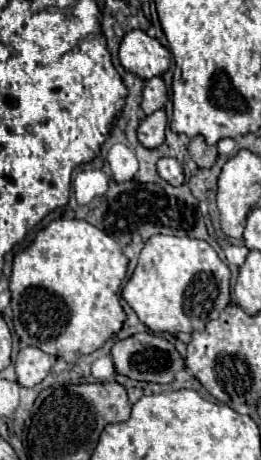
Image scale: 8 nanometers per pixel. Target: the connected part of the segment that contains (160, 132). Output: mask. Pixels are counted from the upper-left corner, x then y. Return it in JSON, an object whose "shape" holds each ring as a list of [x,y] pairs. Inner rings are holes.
{"shape":[[[156,110],[154,114],[146,116],[138,126],[138,140],[146,148],[158,148],[164,142],[164,130],[166,130],[166,112]]]}

